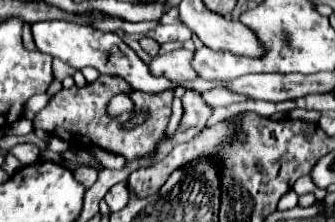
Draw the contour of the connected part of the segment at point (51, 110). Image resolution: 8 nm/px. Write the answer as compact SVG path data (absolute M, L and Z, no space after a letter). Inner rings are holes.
M99 76L95 82L83 86L83 88L69 88L69 90L61 90L53 96L53 100L33 118L35 128L45 130L51 136L57 136L65 142L69 142L71 146L99 146L107 152L113 154L121 154L127 160L135 160L135 158L145 158L149 154L153 154L161 142L161 138L165 138L165 128L167 128L167 120L171 116L171 100L173 100L173 90L161 92L161 94L145 94L135 88L131 88L123 80L117 76ZM117 92L127 92L133 98L135 108L131 114L122 114L118 118L111 119L107 116L107 102L117 94ZM141 111L147 111L151 114L151 118L137 126L135 130L123 130L123 124L132 116Z

